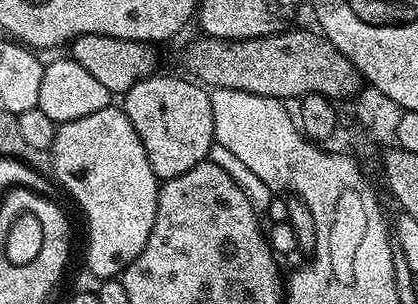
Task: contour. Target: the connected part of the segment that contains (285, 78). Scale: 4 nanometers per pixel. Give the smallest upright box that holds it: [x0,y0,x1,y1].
[186,30,362,100]

